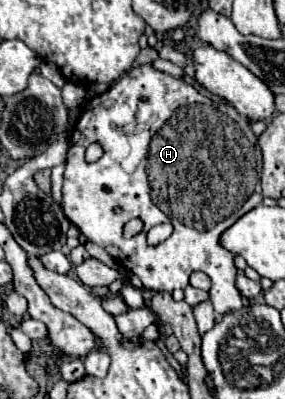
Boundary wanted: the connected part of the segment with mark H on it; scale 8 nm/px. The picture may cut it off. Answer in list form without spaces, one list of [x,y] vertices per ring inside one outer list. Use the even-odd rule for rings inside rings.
[[[144,64],[122,74],[104,94],[94,96],[84,104],[84,112],[70,136],[70,150],[64,170],[62,210],[66,218],[76,224],[90,242],[102,246],[116,262],[136,274],[148,290],[172,292],[184,289],[188,286],[192,272],[200,270],[208,274],[212,278],[210,302],[214,304],[216,318],[222,318],[234,310],[242,310],[244,304],[234,284],[234,254],[220,244],[220,236],[240,216],[262,202],[260,170],[262,154],[258,148],[258,138],[232,106],[224,102],[216,104],[198,94],[184,80],[158,72],[150,64]],[[142,96],[146,96],[148,102],[142,102]],[[100,138],[104,146],[102,158],[86,164],[84,150],[94,142],[100,144]],[[128,218],[140,218],[144,222],[144,230],[130,240],[122,236],[122,228]],[[162,222],[170,222],[174,226],[174,232],[166,242],[150,248],[146,244],[146,232]]]

